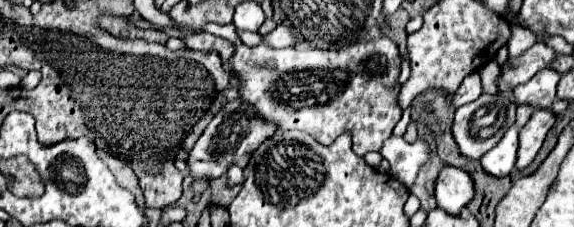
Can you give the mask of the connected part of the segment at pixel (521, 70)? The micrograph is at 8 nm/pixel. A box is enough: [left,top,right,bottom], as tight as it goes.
[499,43,557,93]

